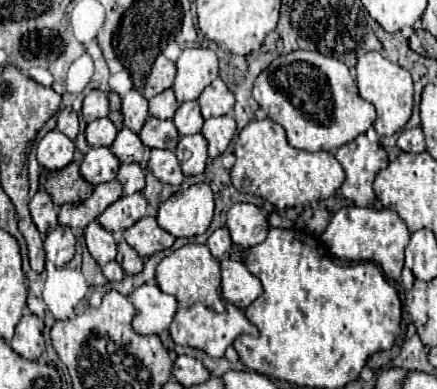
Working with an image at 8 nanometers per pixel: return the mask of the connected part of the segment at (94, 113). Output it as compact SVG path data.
M90 91L82 105L82 117L86 123L108 115L108 97L104 91Z

